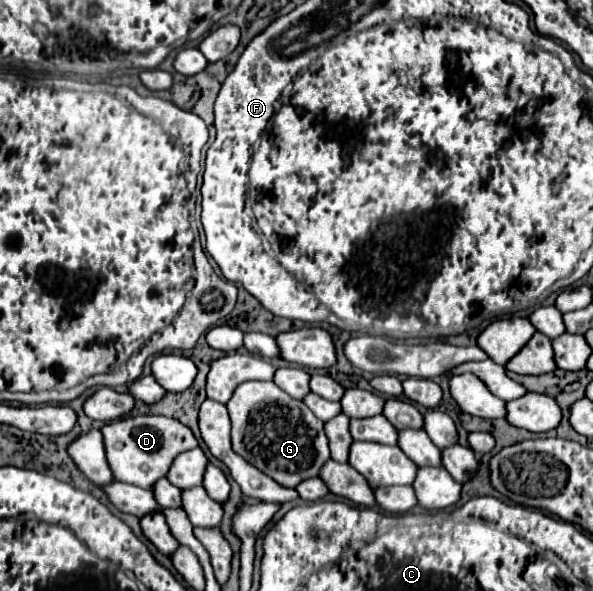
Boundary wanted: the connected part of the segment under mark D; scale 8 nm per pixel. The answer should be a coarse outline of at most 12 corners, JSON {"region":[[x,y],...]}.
{"region":[[125,416],[101,428],[113,478],[153,488],[197,446],[167,416]]}

